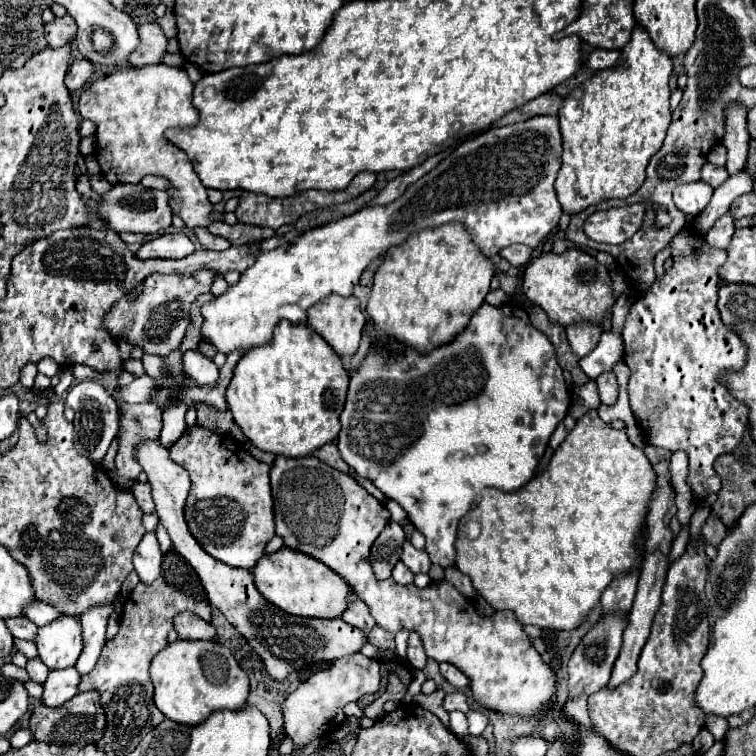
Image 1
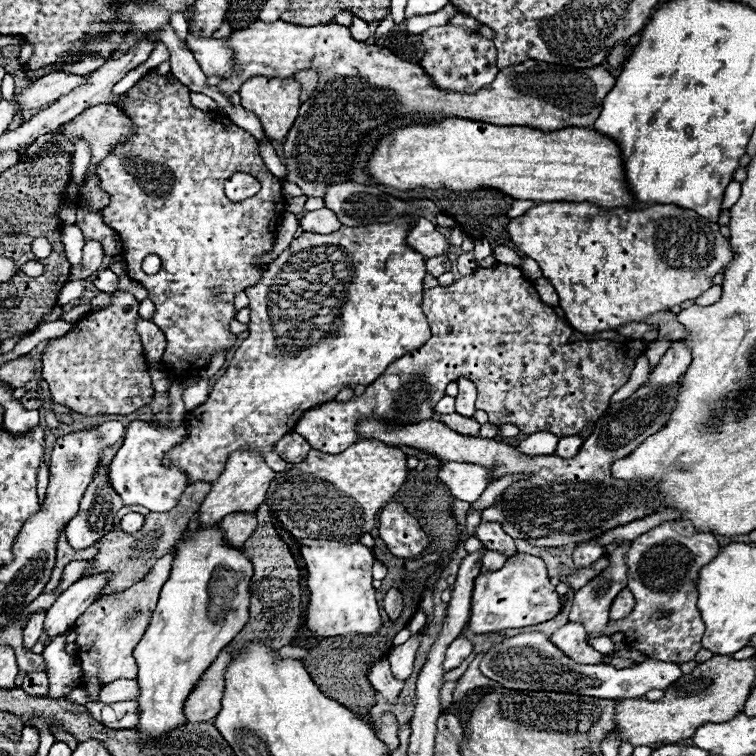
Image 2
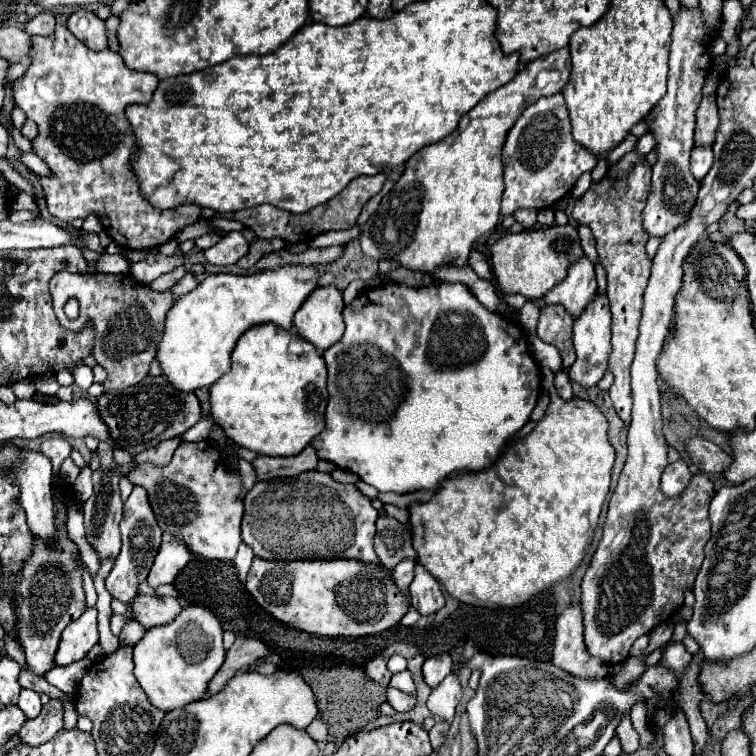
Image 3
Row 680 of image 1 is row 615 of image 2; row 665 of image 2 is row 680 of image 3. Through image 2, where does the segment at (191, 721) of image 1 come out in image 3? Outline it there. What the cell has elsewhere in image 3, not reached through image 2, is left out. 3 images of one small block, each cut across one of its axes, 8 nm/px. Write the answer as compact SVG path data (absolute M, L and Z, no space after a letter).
M186 606L184 612L174 622L146 630L144 638L140 642L136 642L134 676L136 676L138 684L142 686L142 690L146 692L148 700L162 712L170 712L174 708L184 708L186 704L204 698L208 692L208 682L222 668L224 658L226 658L226 650L222 646L222 626L220 626L218 618L202 606Z

